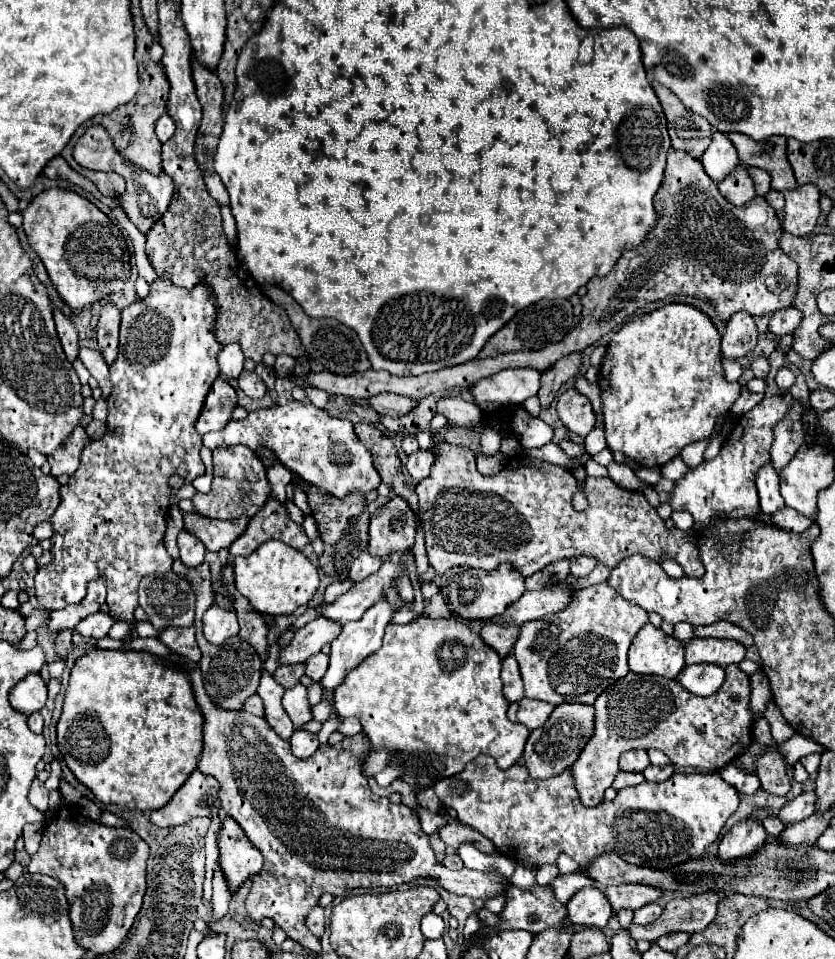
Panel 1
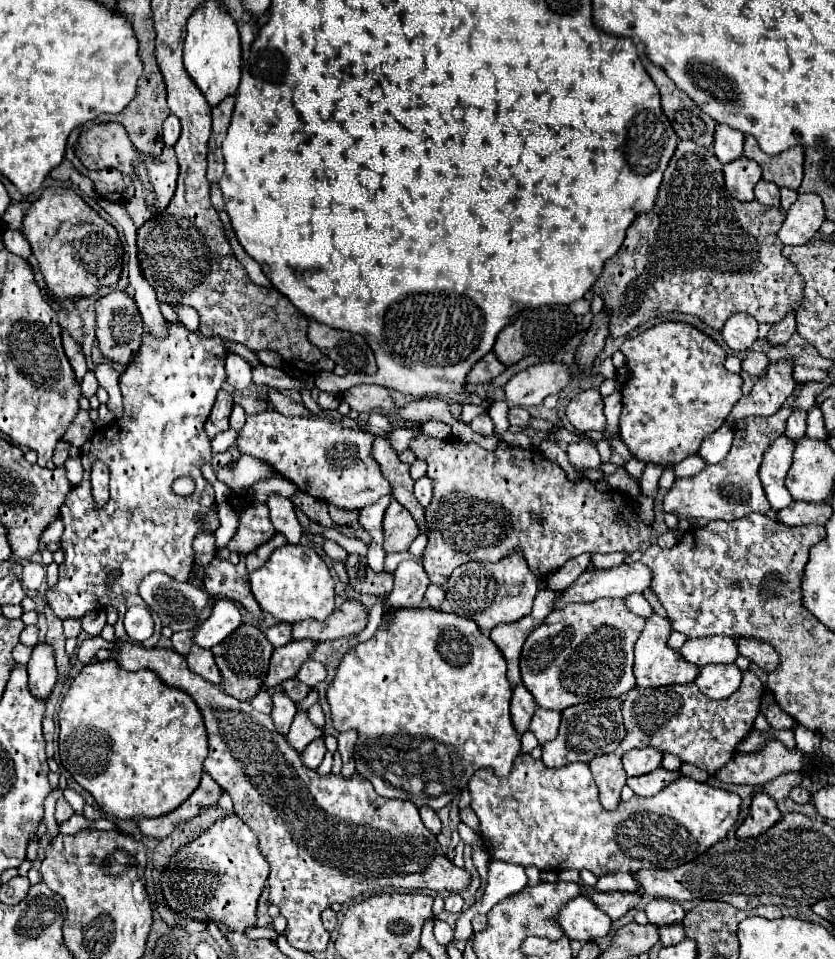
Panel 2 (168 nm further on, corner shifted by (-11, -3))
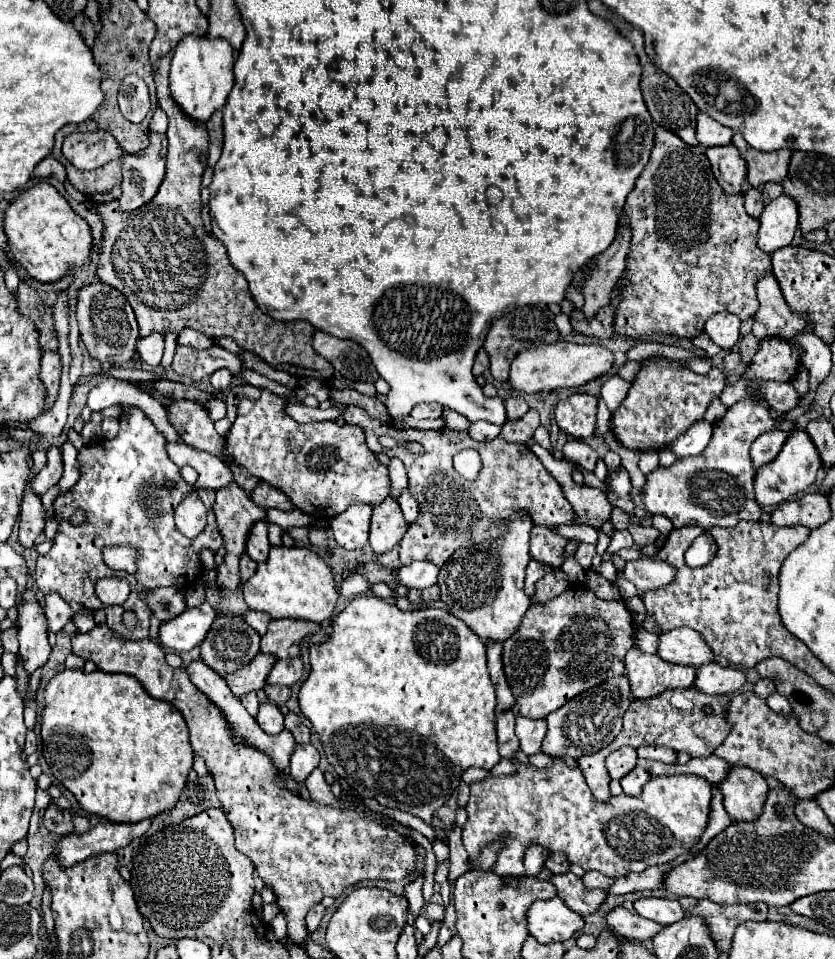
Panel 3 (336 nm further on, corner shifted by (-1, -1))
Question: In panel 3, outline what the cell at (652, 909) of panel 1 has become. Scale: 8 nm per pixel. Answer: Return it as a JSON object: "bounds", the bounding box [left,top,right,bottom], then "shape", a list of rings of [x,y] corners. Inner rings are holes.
{"bounds":[634,898,686,926],"shape":[[[640,898],[634,902],[634,910],[648,920],[654,920],[662,926],[670,926],[674,922],[680,922],[686,914],[682,912],[682,906],[678,900],[668,898]]]}

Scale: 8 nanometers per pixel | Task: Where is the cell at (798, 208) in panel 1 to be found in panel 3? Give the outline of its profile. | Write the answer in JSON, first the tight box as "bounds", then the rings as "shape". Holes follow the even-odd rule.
{"bounds":[758,196,798,254],"shape":[[[778,196],[768,202],[760,216],[758,248],[772,254],[788,246],[798,228],[798,206],[790,196]]]}

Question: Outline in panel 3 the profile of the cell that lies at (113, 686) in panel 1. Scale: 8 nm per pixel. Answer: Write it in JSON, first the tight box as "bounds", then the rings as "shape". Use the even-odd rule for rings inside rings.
{"bounds":[40,670,192,822],"shape":[[[62,670],[58,672],[50,684],[44,688],[44,710],[42,710],[42,720],[40,720],[40,726],[42,726],[42,752],[44,752],[44,758],[54,774],[54,778],[66,788],[70,790],[76,800],[78,800],[78,806],[88,812],[88,814],[96,814],[100,818],[106,818],[110,822],[142,822],[146,818],[154,818],[158,816],[160,812],[164,810],[170,810],[178,798],[180,798],[180,792],[184,790],[186,786],[186,778],[188,778],[188,772],[192,770],[192,748],[190,748],[190,740],[188,740],[188,726],[182,718],[182,714],[172,706],[172,704],[166,704],[166,702],[160,702],[152,696],[148,696],[148,692],[142,688],[142,684],[128,676],[128,674],[106,674],[106,672],[92,672],[92,674],[84,674],[80,670]]]}

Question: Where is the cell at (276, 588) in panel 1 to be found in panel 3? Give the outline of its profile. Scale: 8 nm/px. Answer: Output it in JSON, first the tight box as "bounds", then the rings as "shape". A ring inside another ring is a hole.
{"bounds":[242,546,338,622],"shape":[[[272,546],[268,562],[258,564],[256,574],[242,584],[248,608],[270,614],[272,618],[300,618],[310,622],[324,622],[332,618],[338,592],[332,570],[310,548]]]}

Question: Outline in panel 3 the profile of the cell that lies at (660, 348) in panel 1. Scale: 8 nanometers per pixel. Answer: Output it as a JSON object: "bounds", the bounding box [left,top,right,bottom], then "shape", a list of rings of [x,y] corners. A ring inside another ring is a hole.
{"bounds":[612,356,726,450],"shape":[[[660,356],[648,358],[646,366],[638,372],[636,380],[632,382],[628,398],[620,404],[620,408],[612,416],[612,432],[614,432],[616,440],[630,450],[664,448],[664,444],[672,442],[676,436],[684,434],[694,422],[704,418],[708,404],[720,396],[724,384],[726,384],[726,378],[724,378],[722,370],[710,370],[706,376],[700,376],[686,368],[680,368],[680,362],[676,362],[676,360],[668,360],[668,358],[660,358]]]}

